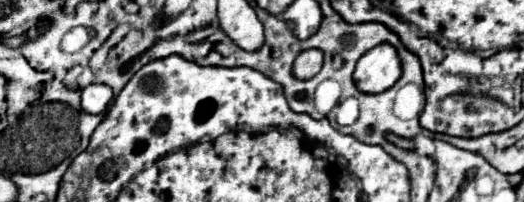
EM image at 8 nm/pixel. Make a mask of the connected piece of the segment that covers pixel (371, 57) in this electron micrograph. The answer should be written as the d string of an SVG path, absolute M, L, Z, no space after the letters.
M388 43L376 45L366 51L354 69L356 87L362 93L382 93L390 89L402 75L398 53Z

